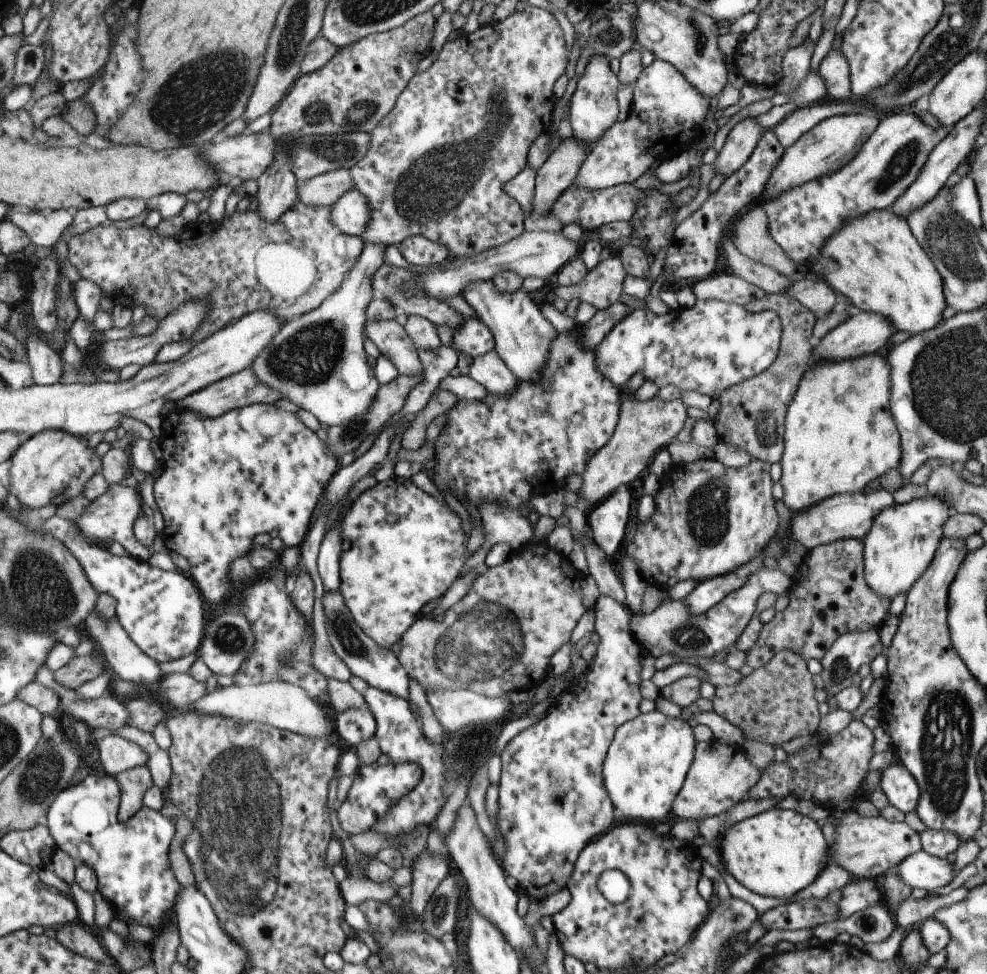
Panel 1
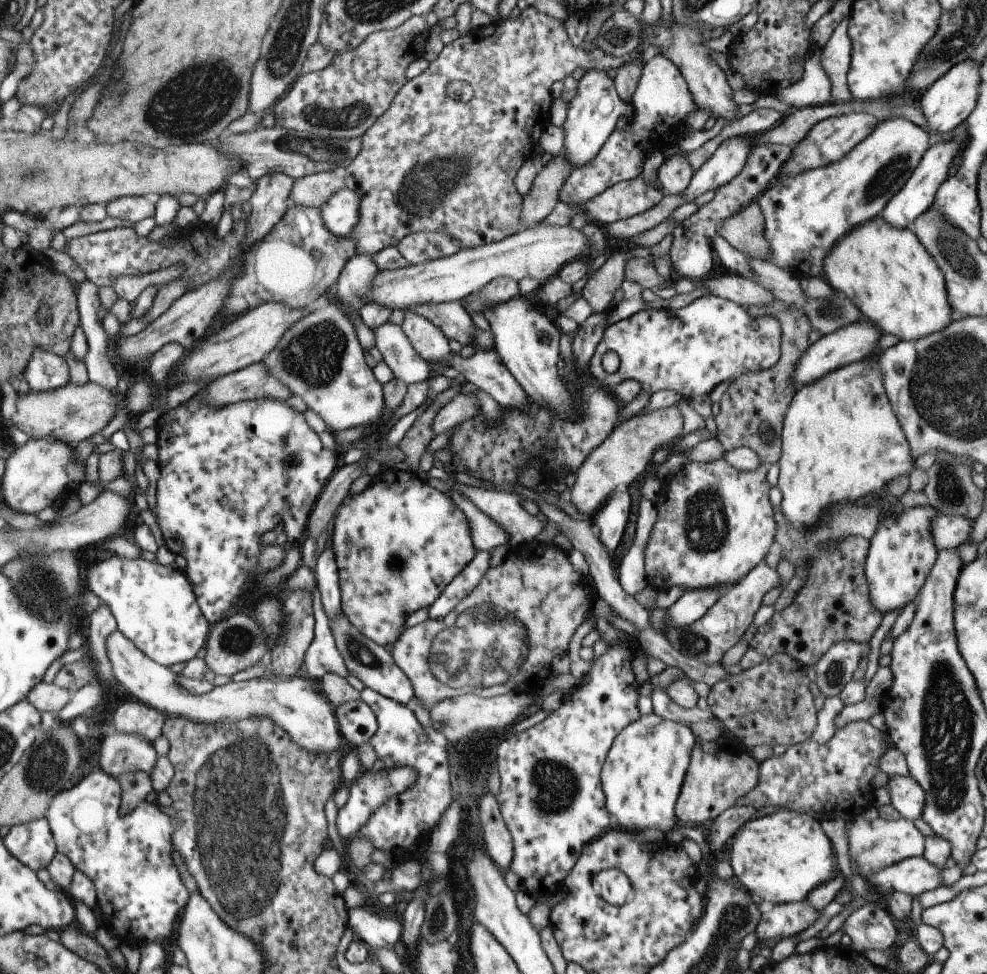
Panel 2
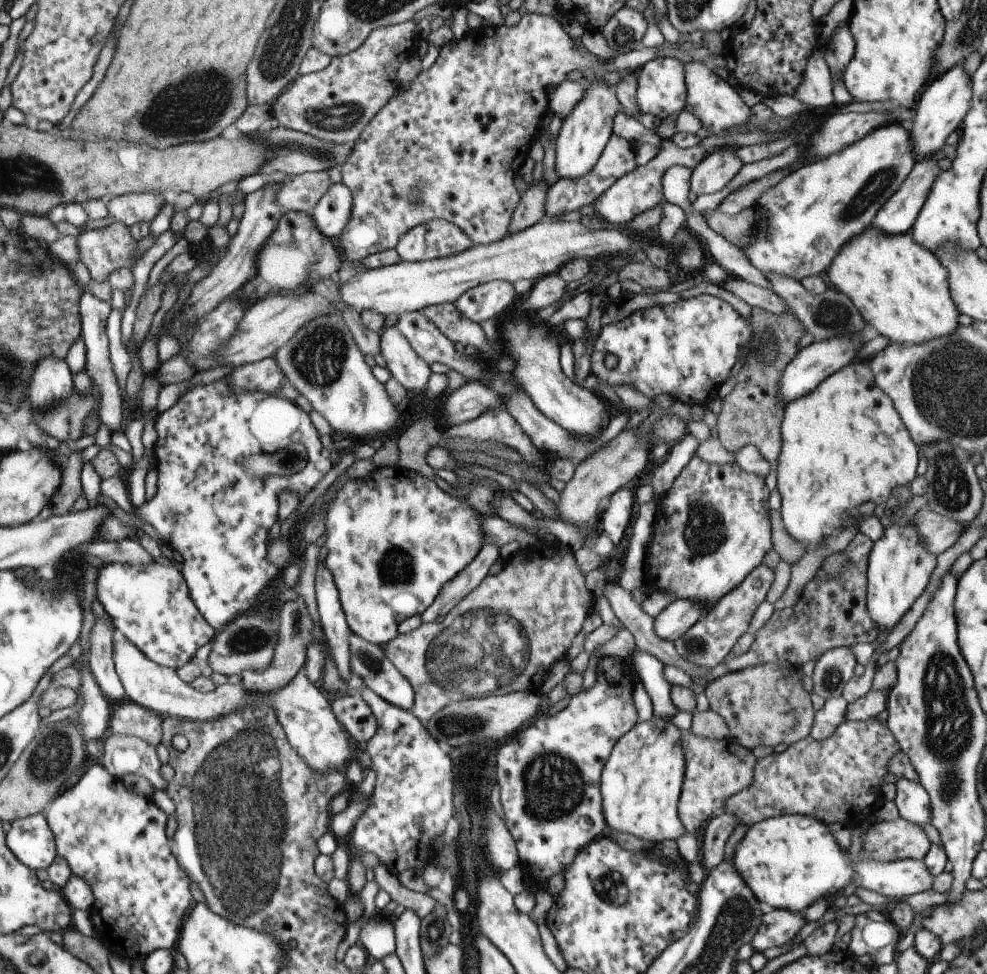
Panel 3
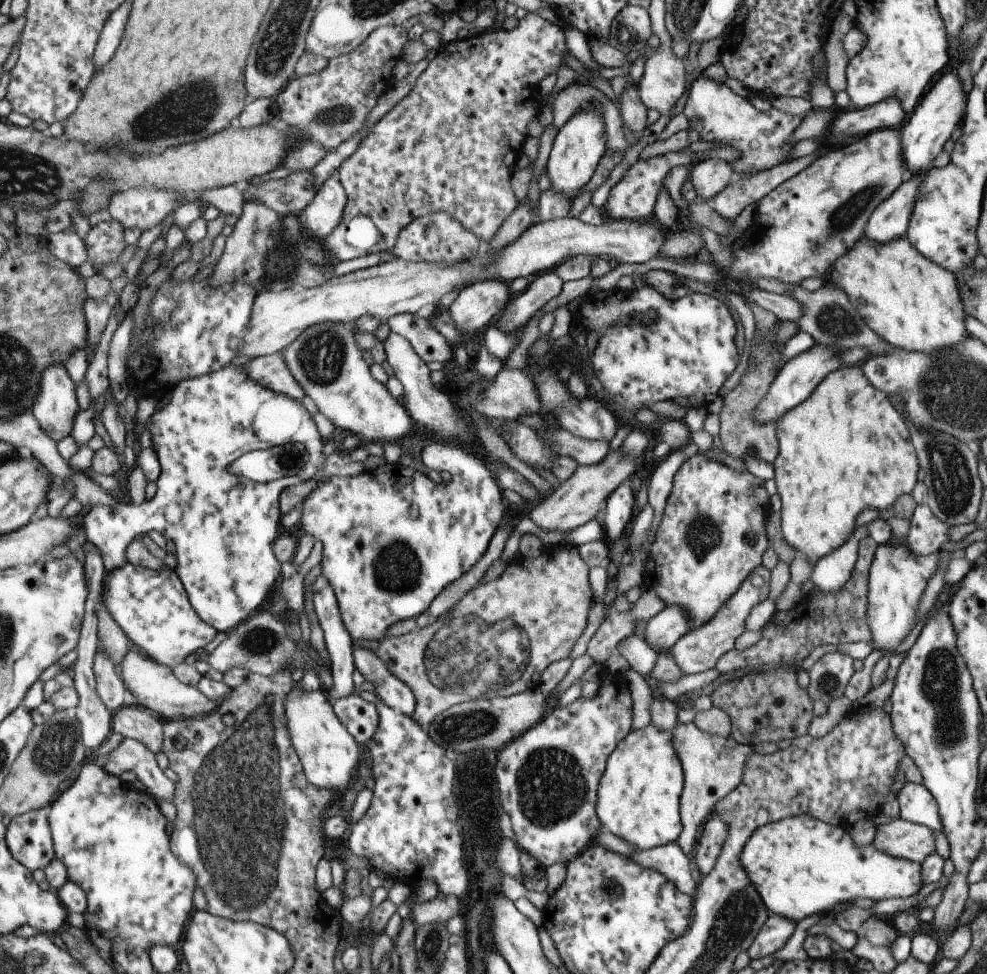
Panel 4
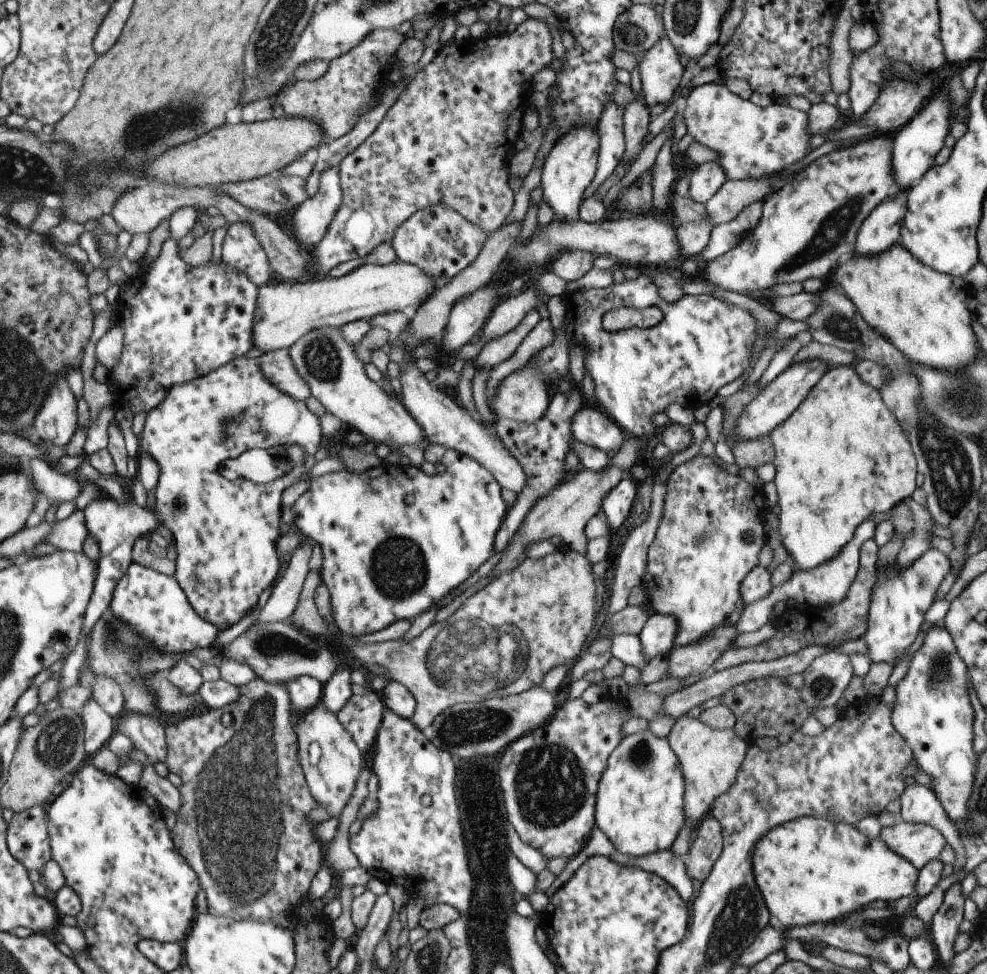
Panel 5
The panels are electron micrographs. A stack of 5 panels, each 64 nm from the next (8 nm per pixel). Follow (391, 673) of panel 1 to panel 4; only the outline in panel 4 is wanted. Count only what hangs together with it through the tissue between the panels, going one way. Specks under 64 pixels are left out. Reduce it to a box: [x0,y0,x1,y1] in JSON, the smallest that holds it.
[351,645,414,715]

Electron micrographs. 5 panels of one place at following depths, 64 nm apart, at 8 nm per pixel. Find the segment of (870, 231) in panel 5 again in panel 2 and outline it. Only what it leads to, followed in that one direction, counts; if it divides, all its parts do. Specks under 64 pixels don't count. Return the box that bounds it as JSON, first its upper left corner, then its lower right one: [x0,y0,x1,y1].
[879,120,967,228]

